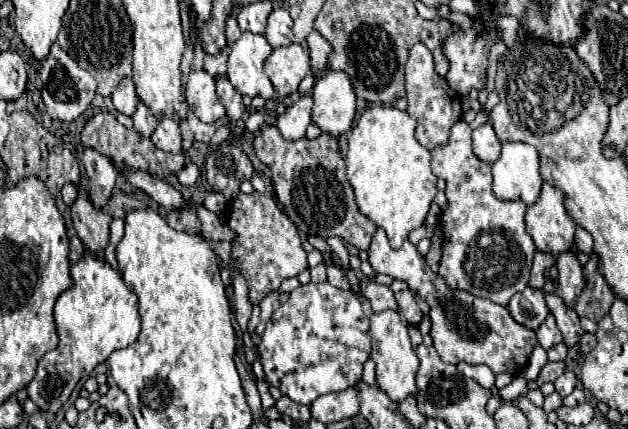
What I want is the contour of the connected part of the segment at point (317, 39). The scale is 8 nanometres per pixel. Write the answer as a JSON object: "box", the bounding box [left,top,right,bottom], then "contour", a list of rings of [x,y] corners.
{"box":[307,30,333,76],"contour":[[[315,30],[307,36],[307,44],[309,44],[309,56],[311,56],[311,70],[315,76],[325,74],[327,62],[329,62],[329,54],[333,52],[333,46]]]}

